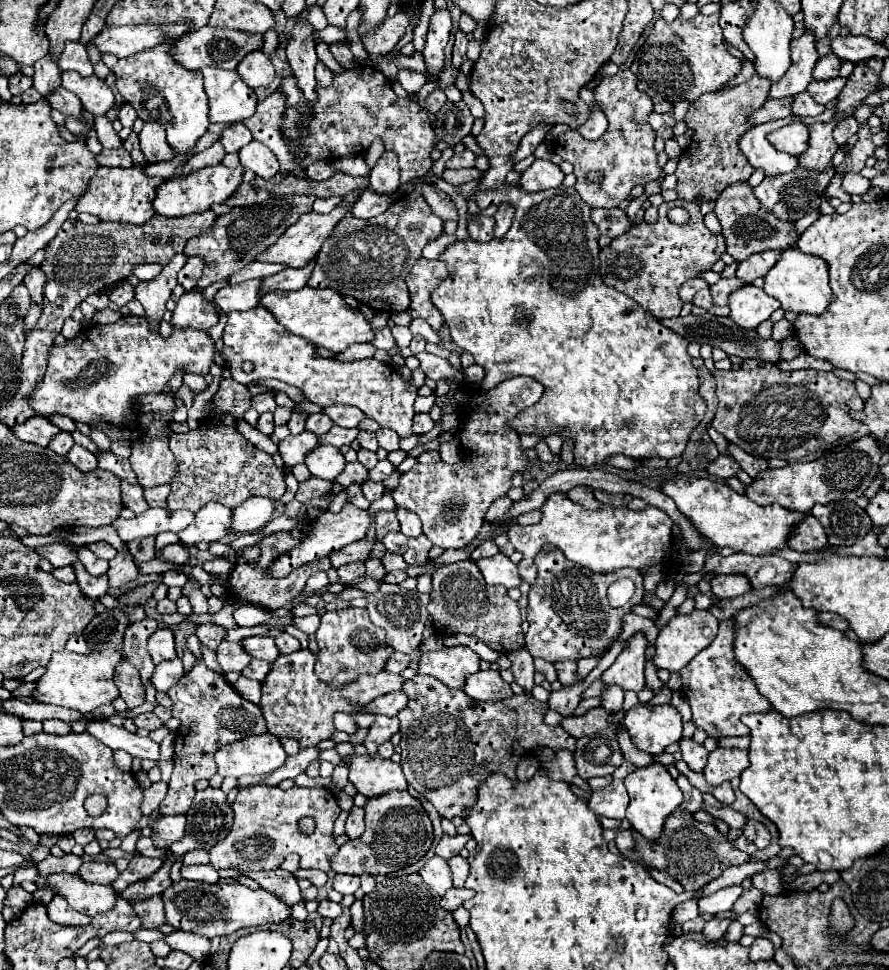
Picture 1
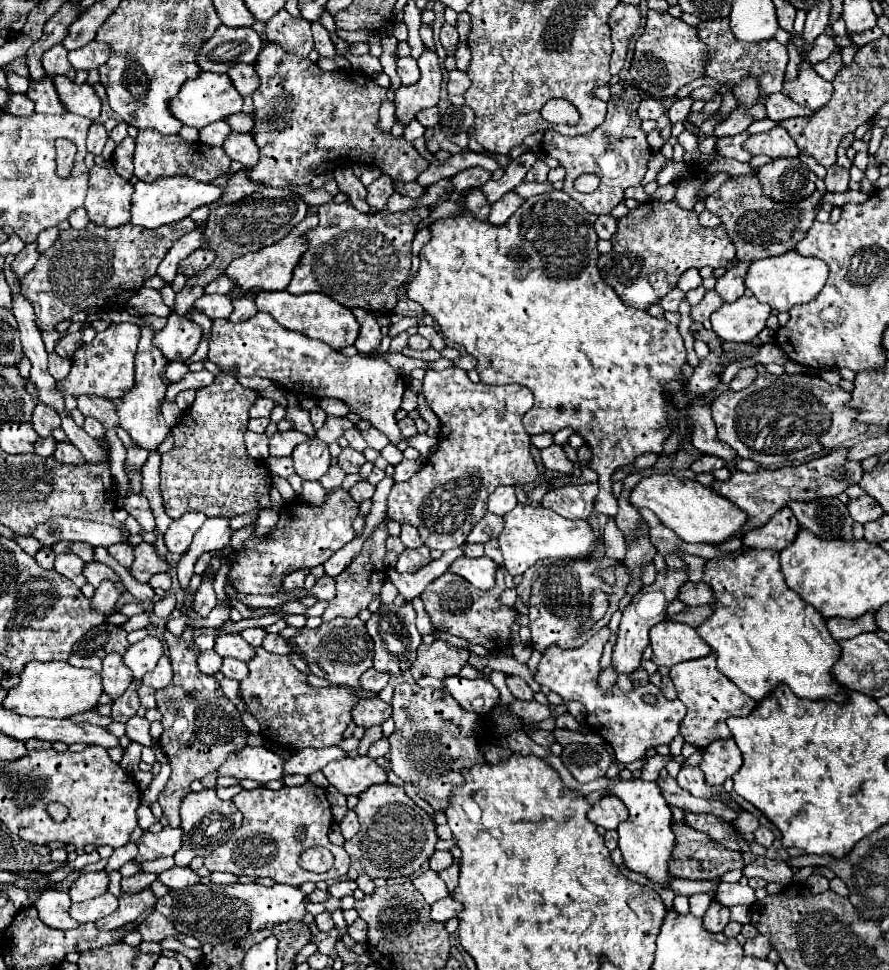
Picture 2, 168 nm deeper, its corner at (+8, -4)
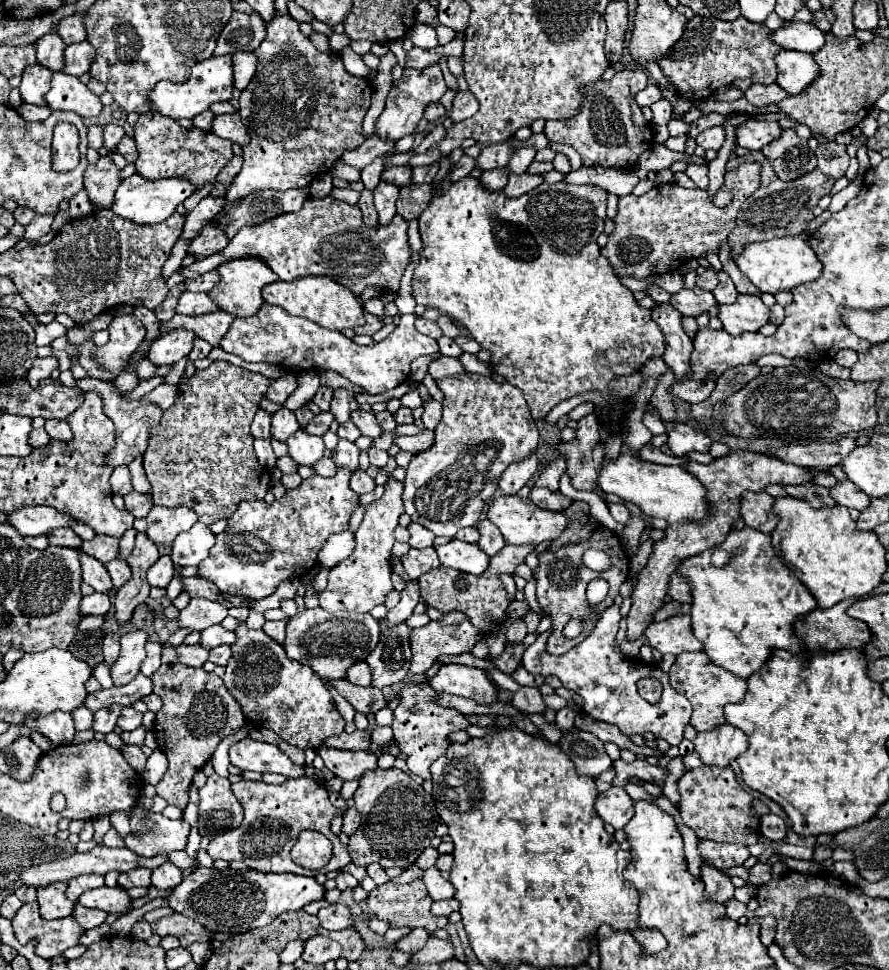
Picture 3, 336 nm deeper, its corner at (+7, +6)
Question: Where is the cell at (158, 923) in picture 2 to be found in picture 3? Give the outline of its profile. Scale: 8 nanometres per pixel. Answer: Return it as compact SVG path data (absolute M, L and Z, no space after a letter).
M172 913L154 921L152 931L160 937L166 937L166 935L178 937L182 947L188 947L194 941L208 941L208 931L202 925L198 925L198 921L190 921L180 913Z

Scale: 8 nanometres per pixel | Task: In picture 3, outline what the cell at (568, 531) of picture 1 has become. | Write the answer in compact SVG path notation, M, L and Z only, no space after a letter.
M518 495L498 497L496 501L492 501L488 507L488 519L500 529L506 543L510 543L510 545L532 545L532 547L538 547L540 543L558 539L560 533L570 523L570 519L562 511L542 509L542 507L534 505L530 499L520 499Z

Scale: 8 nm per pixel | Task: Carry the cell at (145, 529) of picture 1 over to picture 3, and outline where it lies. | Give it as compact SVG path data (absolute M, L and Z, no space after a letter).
M26 507L26 509L16 509L14 513L8 515L10 525L22 535L46 535L52 529L58 527L72 527L74 523L80 523L68 513L62 513L52 507Z

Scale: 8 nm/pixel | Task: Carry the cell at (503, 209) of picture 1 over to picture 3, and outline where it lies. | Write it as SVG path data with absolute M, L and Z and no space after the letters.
M510 173L508 175L508 183L504 187L504 195L514 199L514 197L520 197L532 189L536 189L540 183L542 183L542 175L530 175L530 173Z

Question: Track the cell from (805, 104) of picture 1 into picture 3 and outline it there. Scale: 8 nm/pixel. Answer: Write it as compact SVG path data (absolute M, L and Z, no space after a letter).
M772 83L772 85L752 85L744 97L756 105L756 107L766 107L766 105L772 105L772 103L778 103L786 97L790 97L782 87L778 87L778 83Z

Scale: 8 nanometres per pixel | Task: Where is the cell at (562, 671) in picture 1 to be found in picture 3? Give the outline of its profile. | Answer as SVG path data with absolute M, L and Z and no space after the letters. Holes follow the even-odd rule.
M616 605L608 607L602 615L600 621L596 623L594 631L574 649L570 649L566 655L554 657L546 653L542 647L546 647L546 639L552 633L552 629L544 631L538 635L538 639L524 651L522 665L532 673L532 675L554 675L562 681L562 685L570 691L576 691L582 699L584 705L582 709L604 723L616 725L624 735L644 735L644 733L654 733L656 739L664 739L670 745L678 745L682 741L684 727L690 721L690 701L676 693L670 683L668 683L668 673L664 673L658 667L650 667L642 661L634 661L624 657L616 647L614 647L614 637L618 633L618 623L620 623L620 611ZM642 677L656 677L664 685L664 697L658 703L648 703L644 701L638 691L636 691L636 681Z

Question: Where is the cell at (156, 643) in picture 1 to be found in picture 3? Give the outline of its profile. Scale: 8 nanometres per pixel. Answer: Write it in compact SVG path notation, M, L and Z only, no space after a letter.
M144 629L122 635L122 639L120 639L120 645L122 645L120 647L120 657L110 667L112 681L114 681L116 687L130 683L140 673L142 659L146 657L146 649L144 649L146 643L148 643L148 633Z

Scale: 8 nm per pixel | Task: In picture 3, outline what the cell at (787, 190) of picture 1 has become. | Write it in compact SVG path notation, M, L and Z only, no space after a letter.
M784 129L778 141L762 147L762 153L772 163L776 177L782 181L794 181L816 169L816 155L808 147L808 141L800 139L790 129Z

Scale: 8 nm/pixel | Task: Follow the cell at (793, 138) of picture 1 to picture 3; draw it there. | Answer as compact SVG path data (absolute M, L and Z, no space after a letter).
M750 119L736 129L738 145L746 149L762 149L764 145L776 141L780 135L782 135L782 127L778 121Z

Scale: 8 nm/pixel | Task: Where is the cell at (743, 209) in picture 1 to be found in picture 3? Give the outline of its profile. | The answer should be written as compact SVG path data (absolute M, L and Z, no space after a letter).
M750 151L750 155L746 157L736 157L728 161L726 171L734 171L740 163L760 163L760 187L742 203L736 217L736 227L732 229L728 237L732 261L736 261L736 257L750 243L788 237L788 235L800 235L802 231L806 231L808 223L814 219L812 215L814 203L818 203L824 195L828 195L834 185L834 179L830 175L824 175L818 169L814 169L812 173L806 173L806 177L800 177L798 181L790 181L790 183L778 181L778 177L774 177L774 171L770 169L770 163L766 163L766 157L760 151Z

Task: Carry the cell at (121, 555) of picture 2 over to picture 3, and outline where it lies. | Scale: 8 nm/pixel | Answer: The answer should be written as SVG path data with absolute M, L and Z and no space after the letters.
M96 535L92 541L84 541L82 543L82 551L94 555L98 561L106 563L110 559L118 557L118 537L108 537L108 535Z

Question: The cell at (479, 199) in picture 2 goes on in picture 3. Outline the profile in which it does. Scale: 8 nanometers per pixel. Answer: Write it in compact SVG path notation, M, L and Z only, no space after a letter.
M496 169L496 171L484 171L480 177L480 183L486 191L502 191L506 185L506 177L508 177L508 169Z

